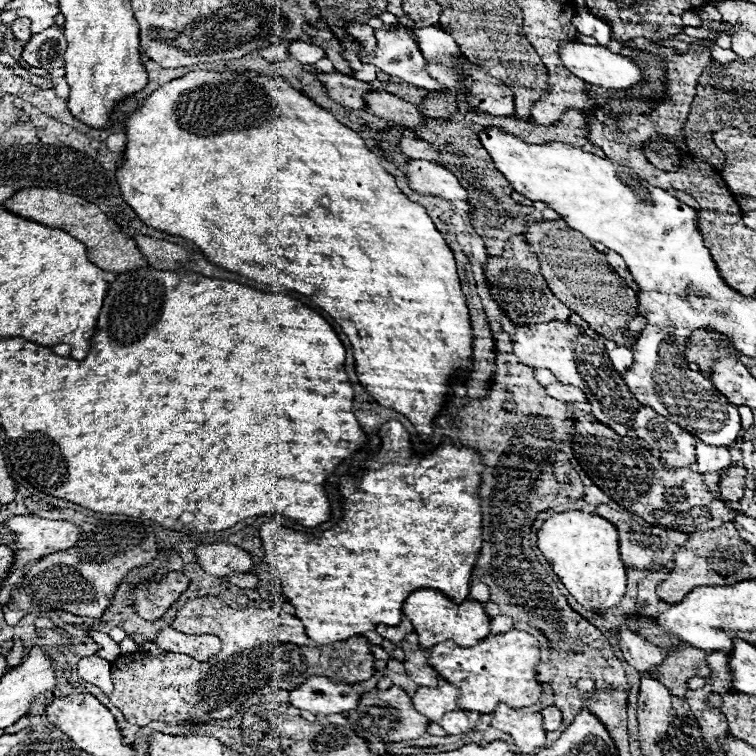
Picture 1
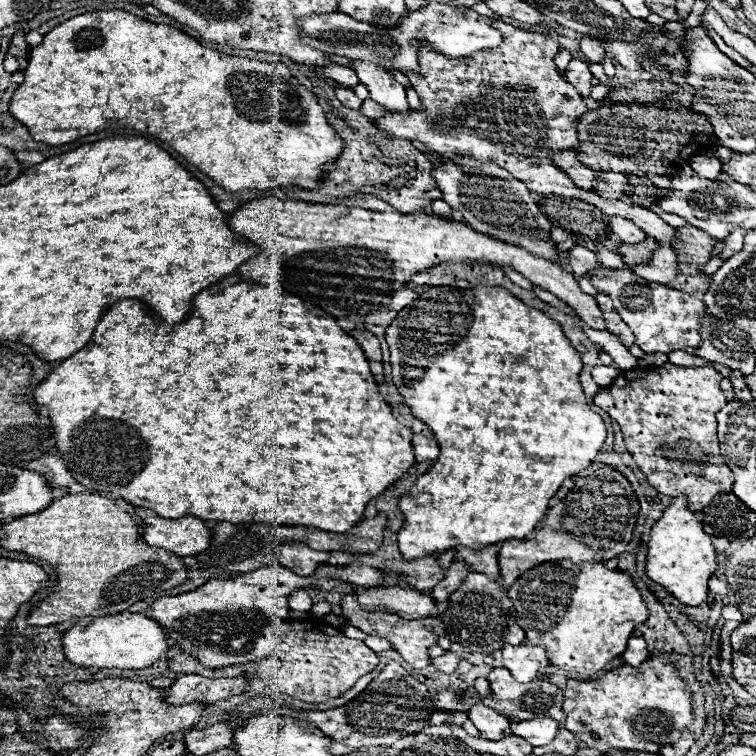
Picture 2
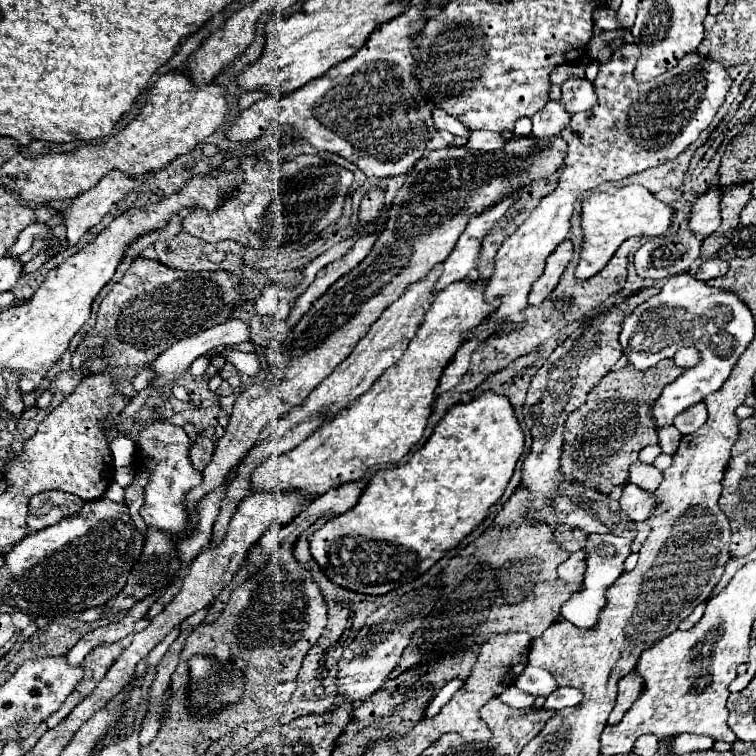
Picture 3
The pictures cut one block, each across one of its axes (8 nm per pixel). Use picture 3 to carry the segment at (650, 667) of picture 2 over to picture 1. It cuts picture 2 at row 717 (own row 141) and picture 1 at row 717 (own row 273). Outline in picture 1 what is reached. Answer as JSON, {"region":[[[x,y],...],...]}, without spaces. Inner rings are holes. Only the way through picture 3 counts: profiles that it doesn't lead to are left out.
{"region":[[[498,704],[494,710],[492,726],[510,734],[518,752],[528,754],[542,748],[546,742],[546,730],[542,716],[538,712],[526,712],[520,708],[510,708],[508,704]]]}

